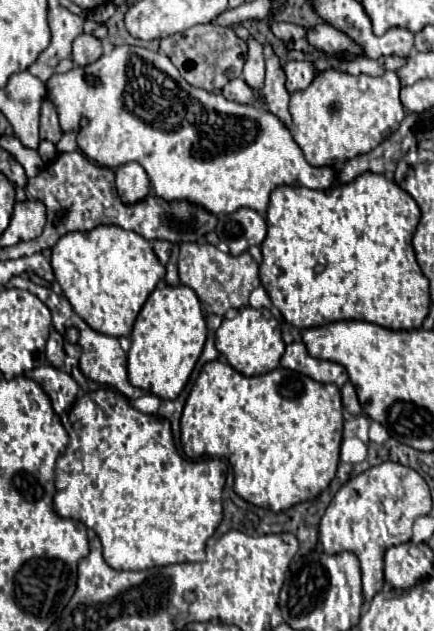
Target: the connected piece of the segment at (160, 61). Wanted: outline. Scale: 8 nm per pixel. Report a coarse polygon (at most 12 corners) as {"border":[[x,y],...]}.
{"border":[[121,45],[45,85],[63,133],[161,199],[265,215],[327,189],[273,113]]}

